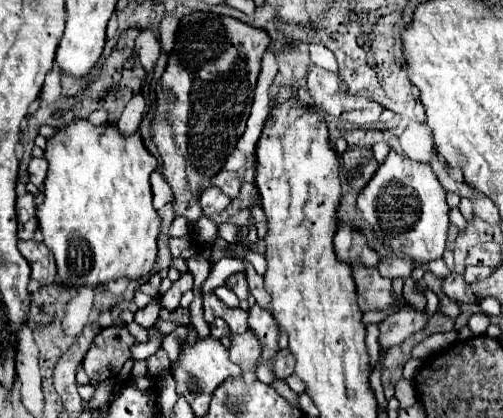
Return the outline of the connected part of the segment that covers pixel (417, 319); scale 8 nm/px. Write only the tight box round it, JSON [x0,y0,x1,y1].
[379,308,427,350]

